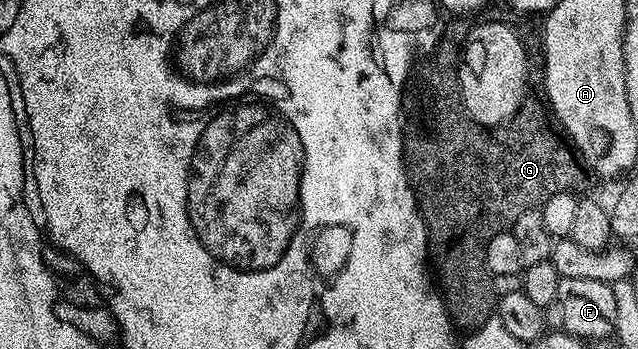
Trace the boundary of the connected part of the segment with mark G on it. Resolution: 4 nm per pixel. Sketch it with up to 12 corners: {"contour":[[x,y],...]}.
{"contour":[[459,19],[399,84],[397,171],[456,330],[486,251],[592,188],[507,21]]}

